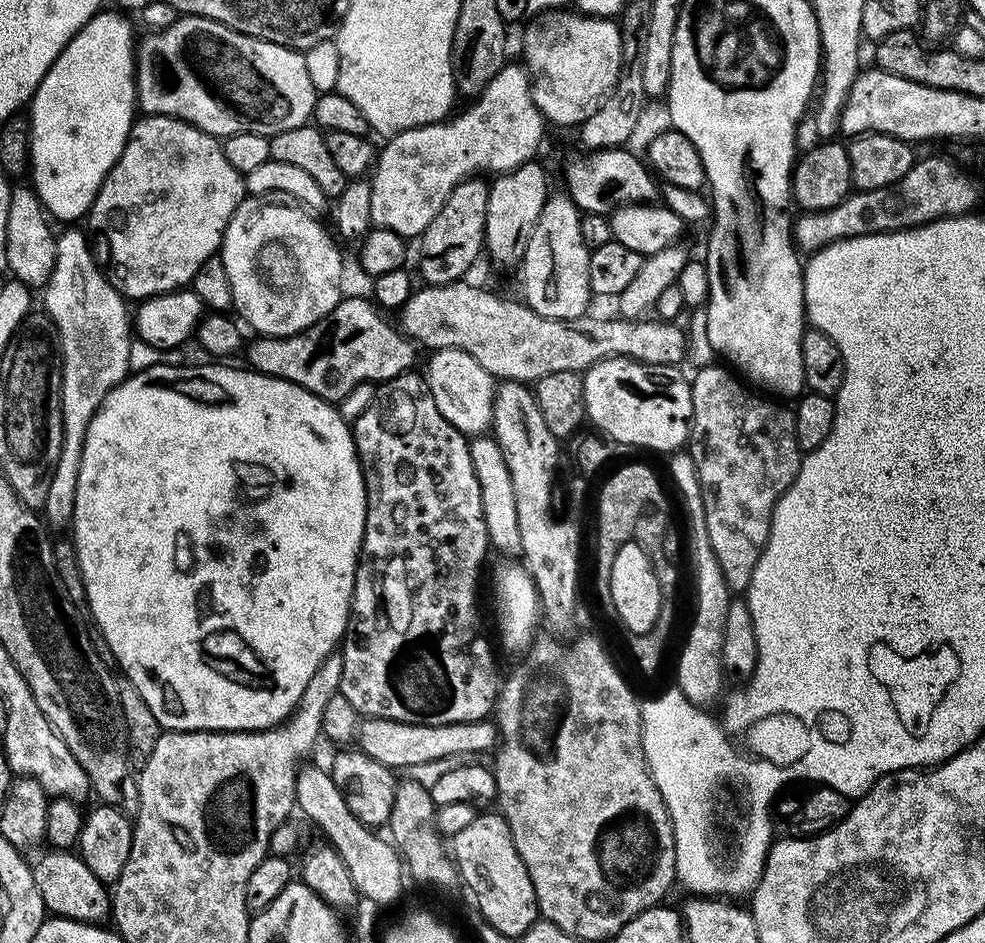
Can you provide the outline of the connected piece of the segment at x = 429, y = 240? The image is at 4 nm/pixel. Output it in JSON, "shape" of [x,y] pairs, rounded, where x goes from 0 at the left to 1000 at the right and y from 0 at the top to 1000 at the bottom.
{"shape":[[[491,189],[471,191],[453,210],[449,223],[441,227],[441,235],[424,251],[426,259],[426,293],[431,302],[462,301],[470,298],[479,279],[492,266],[493,214],[497,195]]]}

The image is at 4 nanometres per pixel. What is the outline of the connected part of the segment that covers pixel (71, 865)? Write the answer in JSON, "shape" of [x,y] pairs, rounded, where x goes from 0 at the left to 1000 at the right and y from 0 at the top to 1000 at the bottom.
{"shape":[[[49,901],[31,917],[35,935],[43,948],[46,964],[54,972],[102,980],[111,975],[114,951],[107,934],[101,933],[84,910],[73,901]]]}

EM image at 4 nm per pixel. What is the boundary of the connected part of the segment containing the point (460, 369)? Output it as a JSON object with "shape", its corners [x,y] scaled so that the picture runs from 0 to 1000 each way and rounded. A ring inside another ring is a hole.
{"shape":[[[461,368],[444,369],[436,378],[430,400],[449,441],[471,461],[492,459],[498,453],[501,441],[503,400],[490,392],[477,375]]]}

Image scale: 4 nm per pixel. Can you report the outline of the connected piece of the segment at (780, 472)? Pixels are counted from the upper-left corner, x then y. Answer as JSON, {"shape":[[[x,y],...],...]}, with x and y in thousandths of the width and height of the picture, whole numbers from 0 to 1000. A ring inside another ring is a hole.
{"shape":[[[724,384],[718,389],[708,389],[705,394],[707,400],[702,400],[704,437],[696,478],[709,498],[713,537],[717,545],[717,566],[733,611],[737,613],[739,627],[755,630],[761,621],[761,613],[765,613],[765,600],[770,600],[770,592],[774,592],[774,583],[780,574],[788,533],[806,511],[814,480],[806,460],[807,436],[787,428],[792,426],[764,414],[746,393],[730,390],[729,386]]]}

